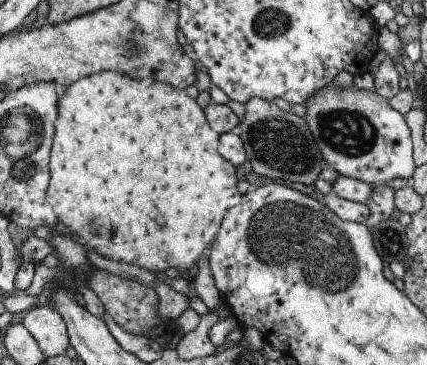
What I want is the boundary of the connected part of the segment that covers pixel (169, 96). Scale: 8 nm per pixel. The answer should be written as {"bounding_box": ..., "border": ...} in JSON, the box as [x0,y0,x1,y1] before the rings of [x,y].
{"bounding_box":[45,71,237,272],"border":[[[116,71],[93,73],[79,79],[66,88],[57,101],[57,116],[53,123],[53,138],[49,151],[49,182],[45,200],[54,214],[60,229],[76,238],[86,248],[94,250],[100,257],[136,264],[148,272],[162,272],[168,268],[188,270],[197,264],[198,258],[208,246],[213,245],[222,223],[222,218],[232,206],[237,194],[235,168],[217,152],[218,134],[211,130],[195,100],[186,96],[184,90],[175,90],[159,81],[132,79]]]}

